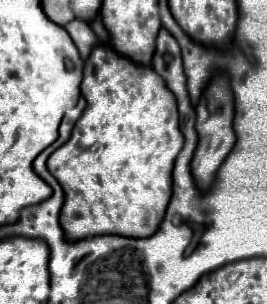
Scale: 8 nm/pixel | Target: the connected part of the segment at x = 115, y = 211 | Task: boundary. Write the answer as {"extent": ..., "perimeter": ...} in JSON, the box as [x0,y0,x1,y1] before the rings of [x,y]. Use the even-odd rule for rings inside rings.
{"extent":[47,47,183,243],"perimeter":[[[95,47],[93,49],[93,53],[87,59],[85,69],[83,69],[81,93],[87,99],[87,107],[85,107],[83,115],[75,123],[69,141],[63,147],[59,147],[57,151],[53,151],[53,155],[47,159],[47,167],[51,171],[51,175],[61,183],[61,187],[65,191],[65,203],[61,209],[61,227],[65,231],[65,241],[73,243],[73,241],[81,241],[81,239],[97,237],[97,235],[121,235],[121,237],[139,237],[139,239],[151,237],[159,229],[159,223],[163,221],[167,203],[171,199],[171,171],[173,171],[175,157],[183,147],[183,135],[179,131],[179,113],[177,113],[175,95],[165,87],[165,83],[159,79],[159,75],[153,69],[143,69],[135,63],[129,63],[127,59],[119,57],[109,47]]]}

